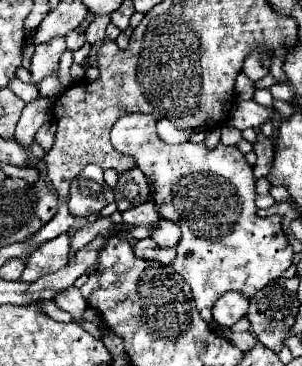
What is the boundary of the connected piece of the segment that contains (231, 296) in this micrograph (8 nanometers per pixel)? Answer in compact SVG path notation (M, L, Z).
M228 291L226 295L220 297L220 301L214 305L214 321L220 327L232 327L238 319L242 319L246 315L250 299L244 297L238 291Z

